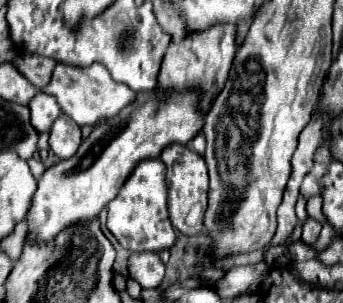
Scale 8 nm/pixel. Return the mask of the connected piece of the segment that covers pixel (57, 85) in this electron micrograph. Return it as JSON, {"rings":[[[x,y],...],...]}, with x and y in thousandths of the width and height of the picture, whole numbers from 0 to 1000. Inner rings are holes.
{"rings":[[[175,205],[163,211],[152,257],[122,304],[157,317],[181,376],[204,383],[227,416],[280,416],[297,396],[327,389],[327,376],[344,376],[397,317],[385,297],[373,297],[373,284],[332,271],[303,211],[268,211],[257,224],[222,224],[222,218],[192,218]]]}

